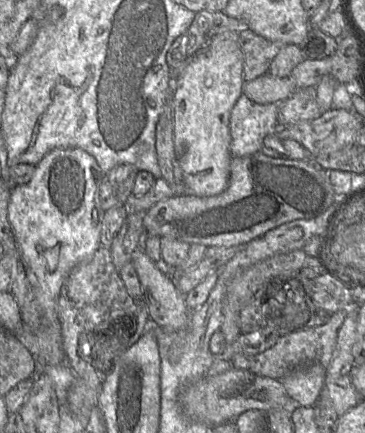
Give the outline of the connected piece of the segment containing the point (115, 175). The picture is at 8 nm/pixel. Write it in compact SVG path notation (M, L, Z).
M128 163L119 164L103 174L99 184L99 203L106 211L117 205L124 205L132 195L139 169Z

